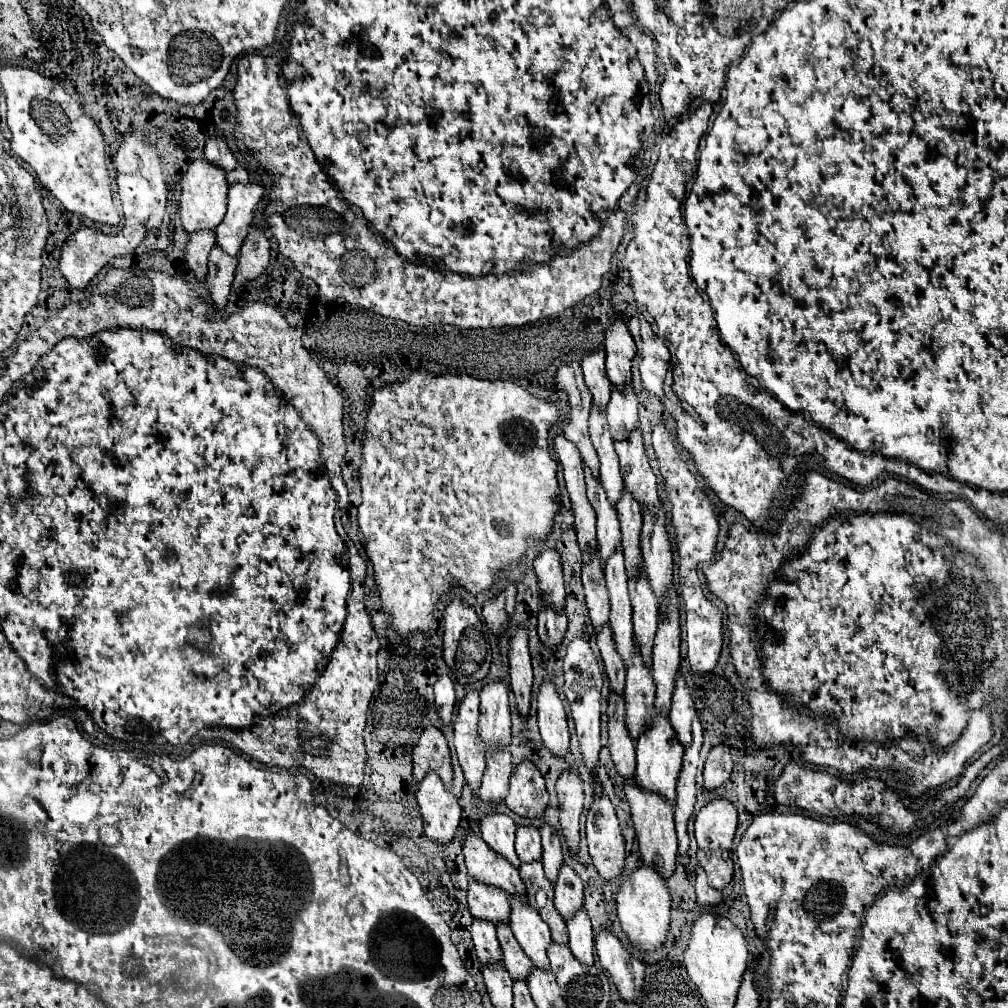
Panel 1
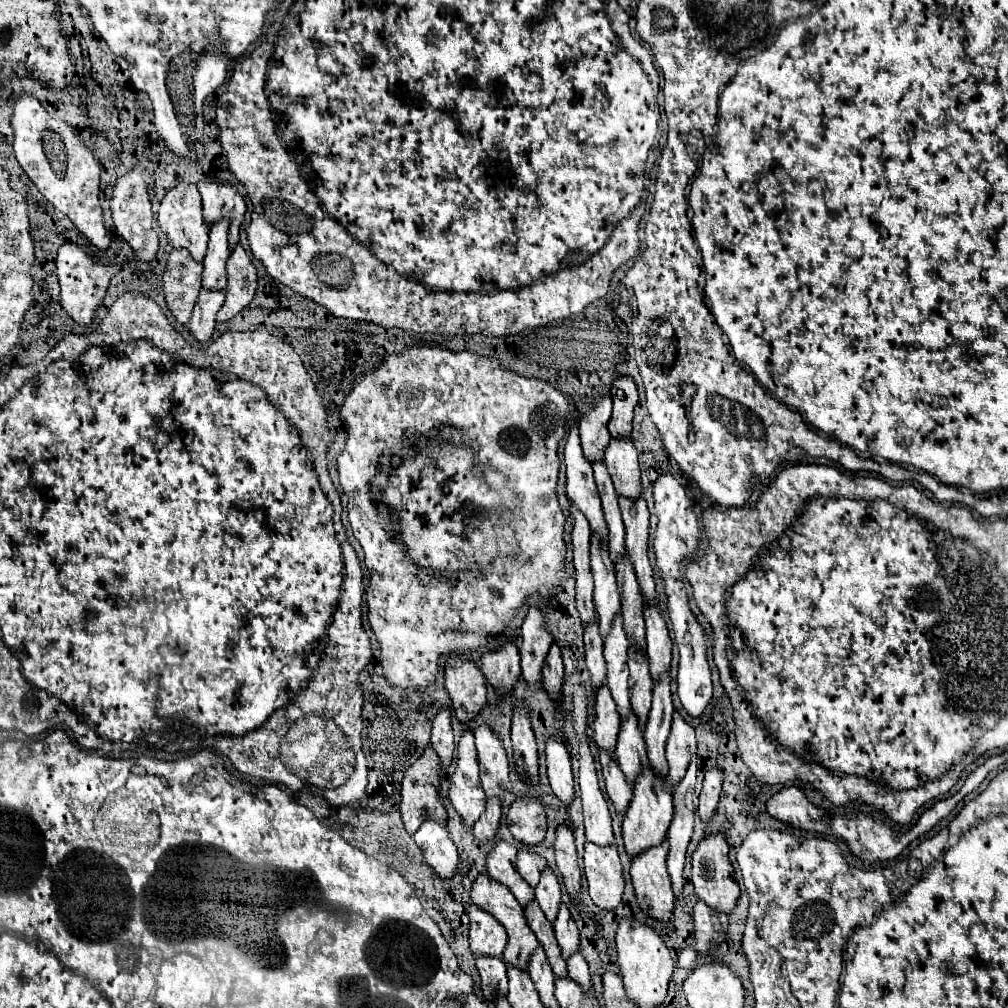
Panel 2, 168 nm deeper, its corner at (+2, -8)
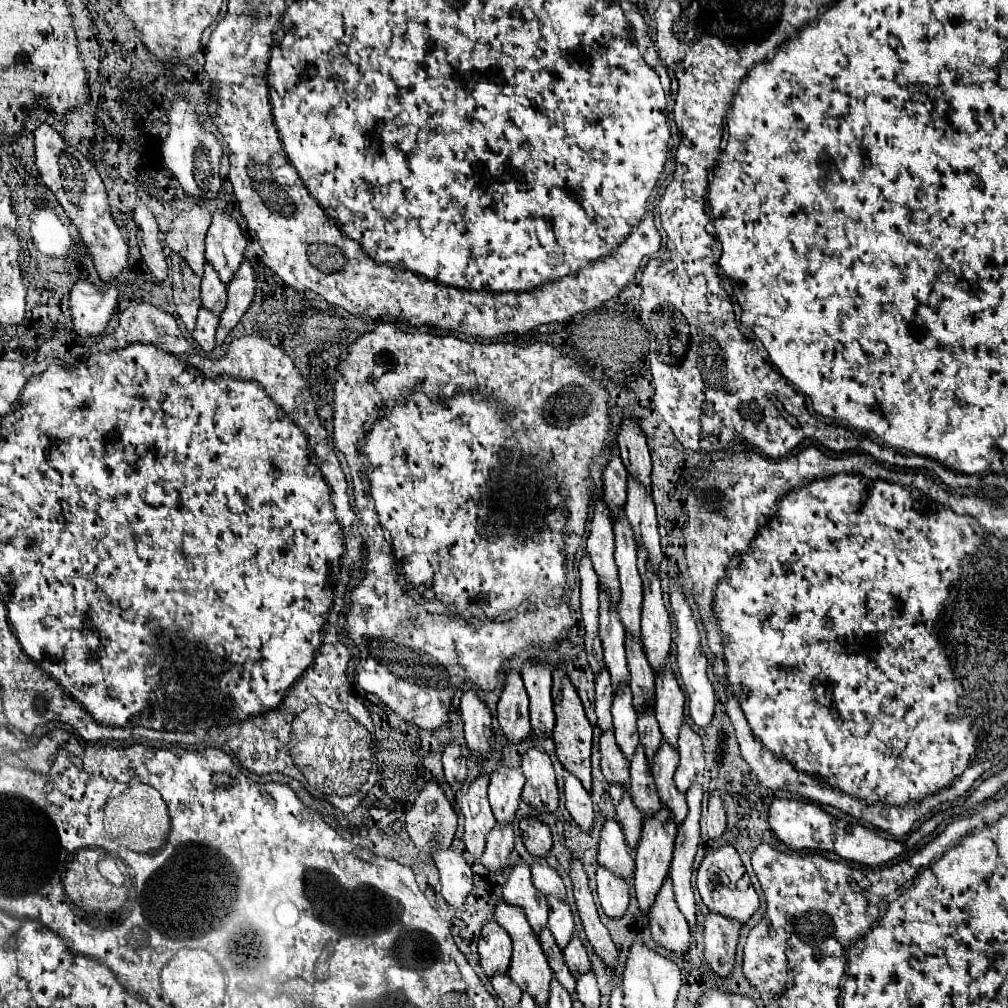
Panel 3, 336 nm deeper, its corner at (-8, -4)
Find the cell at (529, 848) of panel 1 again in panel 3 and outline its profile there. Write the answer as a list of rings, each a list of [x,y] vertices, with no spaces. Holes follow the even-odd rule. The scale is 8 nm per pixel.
[[[542,862],[532,864],[532,882],[544,896],[548,896],[548,894],[554,894],[554,896],[560,896],[560,898],[566,896],[562,878],[548,864],[542,864]]]

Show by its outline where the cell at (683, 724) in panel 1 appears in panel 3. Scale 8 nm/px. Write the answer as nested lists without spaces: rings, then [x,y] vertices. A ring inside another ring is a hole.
[[[686,722],[680,728],[678,736],[678,752],[680,752],[680,764],[674,774],[676,788],[686,794],[686,790],[694,782],[702,782],[704,776],[704,746],[700,734],[696,734]]]

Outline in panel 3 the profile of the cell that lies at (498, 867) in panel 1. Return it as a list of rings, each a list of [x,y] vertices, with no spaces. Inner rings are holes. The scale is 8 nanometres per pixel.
[[[498,900],[496,908],[494,908],[494,920],[510,934],[512,944],[514,944],[514,952],[512,952],[512,962],[508,968],[508,976],[512,976],[512,980],[526,992],[530,992],[530,996],[540,1004],[546,1006],[548,1000],[548,984],[552,980],[552,970],[548,966],[548,960],[542,952],[540,940],[536,936],[536,932],[532,930],[532,926],[526,920],[526,914],[522,908],[508,904],[506,900]]]

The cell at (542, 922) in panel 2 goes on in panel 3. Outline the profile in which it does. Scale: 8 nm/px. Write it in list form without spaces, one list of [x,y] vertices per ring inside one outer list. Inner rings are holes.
[[[542,928],[540,932],[540,942],[542,942],[542,950],[548,958],[548,964],[556,976],[556,980],[560,980],[560,984],[564,984],[564,988],[568,992],[574,992],[576,988],[576,980],[574,980],[574,974],[570,972],[564,956],[562,956],[562,950],[556,946],[556,940],[552,936],[552,932],[548,928]]]

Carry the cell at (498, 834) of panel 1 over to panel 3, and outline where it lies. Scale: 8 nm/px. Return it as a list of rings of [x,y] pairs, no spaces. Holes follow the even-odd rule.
[[[520,860],[508,874],[506,884],[502,886],[502,894],[508,904],[516,904],[526,912],[530,926],[536,934],[540,934],[540,928],[544,928],[548,920],[548,904],[546,896],[540,894],[540,890],[536,890],[532,884],[530,866],[524,860]]]

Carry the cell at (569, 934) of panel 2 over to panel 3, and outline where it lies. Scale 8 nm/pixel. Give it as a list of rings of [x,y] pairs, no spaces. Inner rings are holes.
[[[574,932],[572,940],[568,942],[568,946],[564,948],[564,958],[566,958],[566,964],[568,968],[572,970],[574,976],[578,974],[584,974],[590,970],[590,960],[588,960],[588,954],[586,954],[586,948],[582,944],[582,940],[578,938],[578,934]]]

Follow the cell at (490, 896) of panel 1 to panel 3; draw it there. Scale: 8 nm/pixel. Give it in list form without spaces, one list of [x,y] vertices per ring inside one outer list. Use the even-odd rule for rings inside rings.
[[[488,920],[484,924],[478,940],[478,954],[480,966],[488,976],[508,970],[512,956],[512,940],[508,932],[500,924],[496,924],[496,920]]]

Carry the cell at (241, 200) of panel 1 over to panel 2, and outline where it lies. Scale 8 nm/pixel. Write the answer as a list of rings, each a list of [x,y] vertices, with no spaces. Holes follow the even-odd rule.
[[[220,220],[210,230],[210,242],[206,250],[206,260],[202,260],[202,286],[206,290],[224,290],[226,288],[226,260],[228,250],[228,224],[230,220]]]

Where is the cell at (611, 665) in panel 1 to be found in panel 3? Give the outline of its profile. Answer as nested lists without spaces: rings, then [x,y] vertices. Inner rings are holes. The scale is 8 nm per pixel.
[[[604,730],[600,736],[600,766],[604,778],[612,784],[618,782],[628,788],[630,780],[630,762],[622,754],[620,746],[616,744],[614,730]]]

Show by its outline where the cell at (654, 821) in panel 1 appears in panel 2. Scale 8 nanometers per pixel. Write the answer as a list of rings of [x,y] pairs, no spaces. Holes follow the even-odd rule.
[[[664,840],[660,846],[638,854],[630,868],[638,906],[644,914],[660,922],[670,922],[674,910],[674,894],[666,872],[666,854],[668,842]]]

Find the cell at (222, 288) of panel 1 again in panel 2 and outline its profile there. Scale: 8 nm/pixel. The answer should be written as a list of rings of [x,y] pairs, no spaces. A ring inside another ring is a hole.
[[[212,290],[200,292],[192,318],[188,322],[188,330],[198,342],[210,340],[216,324],[214,318],[216,318],[216,312],[222,308],[222,304],[224,304],[224,292],[212,292]]]

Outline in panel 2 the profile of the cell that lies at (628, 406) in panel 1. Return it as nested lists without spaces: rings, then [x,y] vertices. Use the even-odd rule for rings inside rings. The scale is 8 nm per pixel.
[[[610,440],[604,456],[606,468],[612,476],[618,496],[640,496],[640,468],[638,452],[630,440]]]

